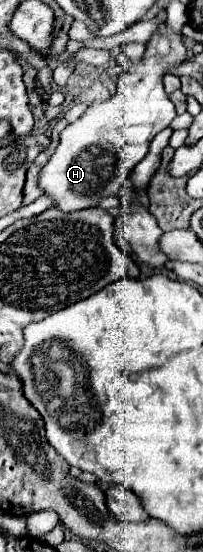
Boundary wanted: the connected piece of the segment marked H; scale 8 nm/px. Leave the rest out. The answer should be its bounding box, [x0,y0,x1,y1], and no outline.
[38,21,186,213]

